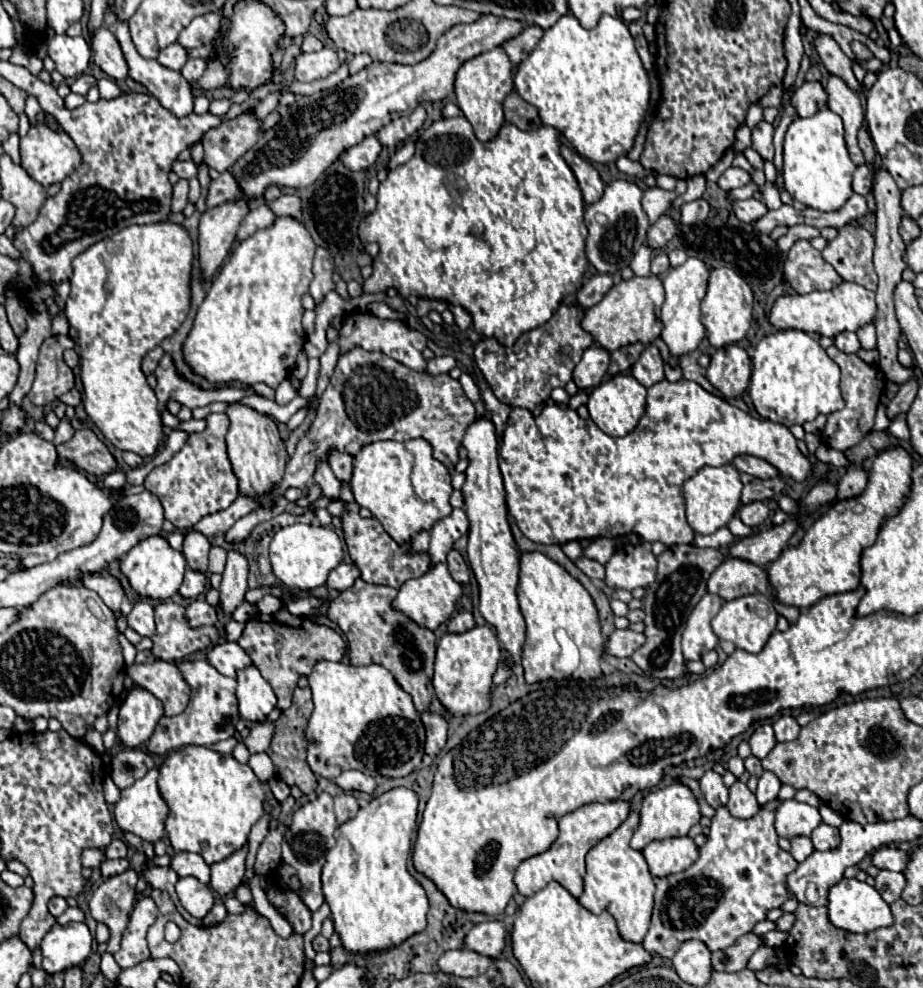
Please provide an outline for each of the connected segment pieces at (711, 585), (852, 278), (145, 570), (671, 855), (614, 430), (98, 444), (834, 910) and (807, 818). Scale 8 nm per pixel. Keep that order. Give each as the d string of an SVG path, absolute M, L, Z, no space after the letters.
M728 557L708 579L708 593L730 601L742 595L770 595L770 587L762 567Z
M846 225L840 229L836 239L828 241L822 255L844 281L874 291L876 273L872 265L872 249L874 249L872 233L868 233L864 227Z
M160 535L148 537L146 541L140 541L136 547L128 551L126 557L120 559L120 571L128 579L130 587L142 597L150 597L154 601L170 599L182 585L182 577L186 571L186 559L182 551L176 551L168 545L168 541Z
M670 837L662 841L652 841L644 847L642 855L656 877L668 877L688 869L698 859L698 847L690 837Z
M620 373L608 379L606 383L600 383L592 393L588 401L590 419L610 437L624 437L628 435L644 415L646 405L646 387L640 385L630 373Z
M92 429L76 431L70 441L56 445L56 453L58 461L66 459L76 469L96 477L108 475L116 469L116 459Z
M842 879L838 885L830 889L830 903L828 903L828 917L832 925L852 931L852 933L870 933L880 927L890 927L894 917L890 905L880 897L880 893L858 879Z
M794 799L782 801L780 809L776 811L776 833L786 839L798 835L810 835L820 823L822 817L816 807L798 803Z

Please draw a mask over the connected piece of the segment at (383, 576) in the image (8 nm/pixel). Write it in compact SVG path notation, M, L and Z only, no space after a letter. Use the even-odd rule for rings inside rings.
M348 503L348 511L346 515L342 515L342 531L344 531L344 539L346 539L346 547L348 553L352 557L352 561L356 563L356 567L362 573L362 579L366 583L376 583L376 585L390 585L394 589L400 589L408 579L414 577L422 577L428 567L430 567L430 557L424 553L420 555L410 555L408 553L408 545L398 545L386 531L384 527L374 519L362 519L358 515L356 503Z

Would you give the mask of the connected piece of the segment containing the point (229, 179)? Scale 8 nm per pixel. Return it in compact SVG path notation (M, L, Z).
M230 171L220 173L218 179L210 181L210 189L208 189L208 197L206 197L206 207L216 207L222 205L230 199L234 199L240 193L240 187L236 183L236 179L232 177Z

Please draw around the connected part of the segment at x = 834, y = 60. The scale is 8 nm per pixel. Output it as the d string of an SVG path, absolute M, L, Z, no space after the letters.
M818 35L816 49L830 75L836 75L842 81L848 81L848 85L852 85L856 93L862 91L862 83L858 83L858 79L852 73L852 61L842 53L838 43L830 35Z

